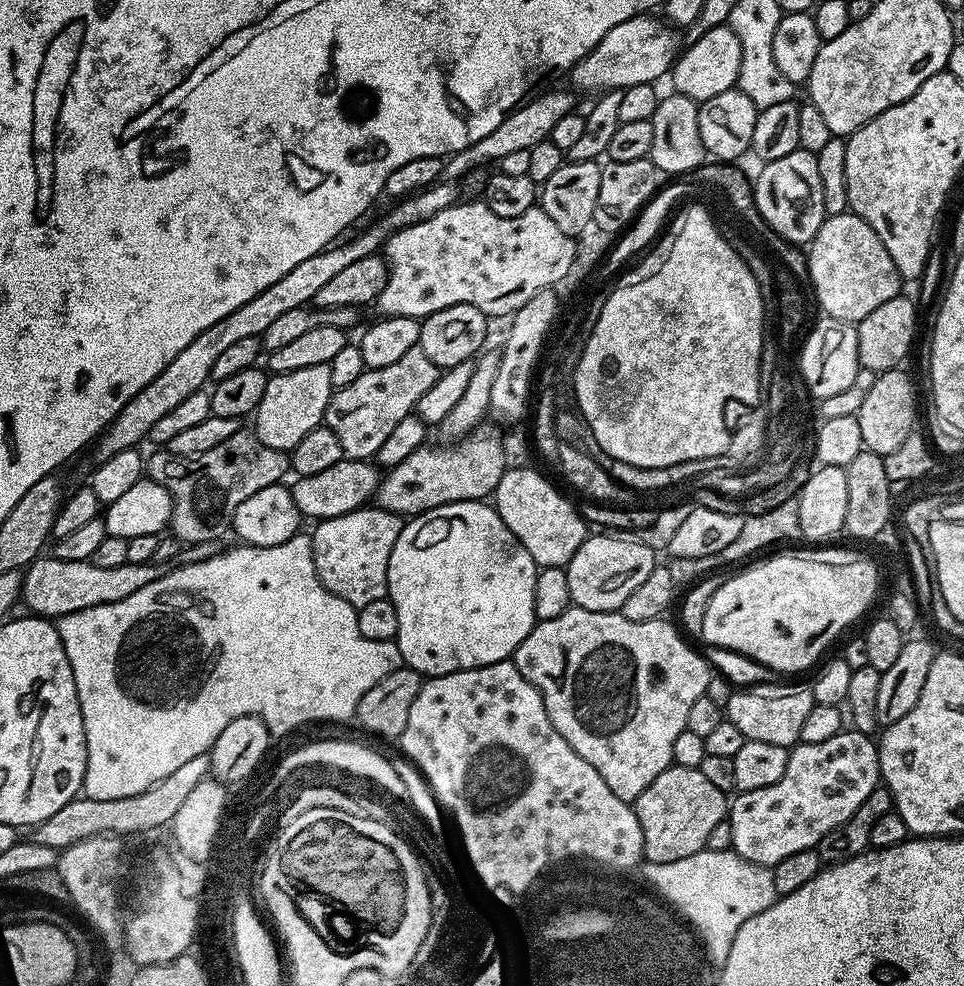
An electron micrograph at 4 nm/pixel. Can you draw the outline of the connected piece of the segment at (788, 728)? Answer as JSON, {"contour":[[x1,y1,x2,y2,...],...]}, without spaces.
{"contour":[[755,684,749,688,736,688,733,696,726,700,726,719,742,730,745,740,774,742,774,746,791,749,802,734,806,714,813,706,812,689,804,684]]}

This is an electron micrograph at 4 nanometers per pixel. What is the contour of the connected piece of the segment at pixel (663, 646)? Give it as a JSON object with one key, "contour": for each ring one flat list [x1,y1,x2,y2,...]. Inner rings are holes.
{"contour":[[573,606,558,618,541,620,535,624,528,637,518,645,514,653,517,670,540,692,542,702,546,706,546,714,550,718,554,730,558,730,558,734,562,734,562,738,566,738,566,742,570,742,572,749,582,758,586,758,586,762,590,762,590,766,594,766,594,770,598,770,598,774,602,774,602,782,606,782,606,786,610,786,610,790,614,790,614,794,618,794,618,798,629,802,635,802,642,794,642,790,646,790,646,786,650,786,650,782,654,782,654,778,658,778,658,774,662,774,666,769,672,767,674,738,678,738,678,734,686,731,686,718,689,711,696,699,702,698,709,691,708,683,711,682,713,676,710,665,703,655,697,649,695,652,687,644,689,641,681,635,676,624,675,626,667,624,666,621,667,619,661,618,650,622,630,622,630,618,626,618,618,610,595,612]]}

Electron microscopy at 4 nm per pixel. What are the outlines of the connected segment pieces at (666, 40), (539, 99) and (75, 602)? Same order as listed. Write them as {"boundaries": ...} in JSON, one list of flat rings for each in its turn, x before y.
{"boundaries":[[[641,14,634,18,626,18,626,22,618,22,614,30,586,54,577,64,572,65,570,77,571,87,580,94,603,94,609,90,623,90,639,84,656,84,667,77,676,63,682,43,675,27,669,26,663,19,652,14]],[[568,91,569,93,543,92,533,95,527,102,513,108,502,122,502,126,497,126,491,134,486,134,486,138,474,142,474,146,466,146,466,150,453,152,451,156,447,157,444,160,444,169,440,175,440,180,463,181,469,172,483,167,482,164,498,162,502,158,506,158,506,154,532,148,538,142,549,139,554,126,558,123,558,118,574,111,574,96,571,91]],[[48,554,33,560,27,568,23,569,22,604,28,607,25,609,29,613,41,618,59,618,66,614,74,614,78,610,86,610,90,606,122,602,122,598,130,598,134,590,142,590,142,586,150,586,150,582,162,578,165,571,165,565,153,562,126,563,122,566,102,568,102,566,94,566,91,560,62,562]]]}

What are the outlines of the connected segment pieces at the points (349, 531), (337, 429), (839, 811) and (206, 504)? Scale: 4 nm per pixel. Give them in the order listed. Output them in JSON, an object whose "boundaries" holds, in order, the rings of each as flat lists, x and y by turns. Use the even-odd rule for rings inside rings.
{"boundaries":[[[365,506,350,514,319,521,310,534,319,580,336,597,350,602,357,610,367,603,385,599,390,553,403,525,403,517,379,506]],[[411,348,402,354,398,362,381,368,369,368,362,378,350,382,350,386,333,391,326,406,324,424,338,438,345,457,349,460,368,460,375,457,379,447,394,431,394,426,413,415,417,402,436,384,441,369,419,348]],[[842,730,834,734,834,738,826,738,826,742,797,743,789,751,786,774,782,774,778,782,762,786,762,790,746,790,735,797,737,800,731,801,726,817,732,834,731,851,751,864,771,868,773,864,782,862,782,858,798,854,798,850,815,848,826,834,841,828,881,783,880,753,877,741,872,739,871,735,862,732]],[[241,430,230,434,226,442,214,446,214,450,205,450,202,454,193,456,174,456,167,450,156,450,156,453,146,460,147,479,158,482,170,494,172,499,172,518,170,521,171,535,180,540,181,545,187,546,198,542,219,541,220,536,229,535,232,526,232,515,250,494,258,494,262,486,281,483,284,475,289,475,290,460,285,453,270,450,270,446,262,446,255,431]]]}

